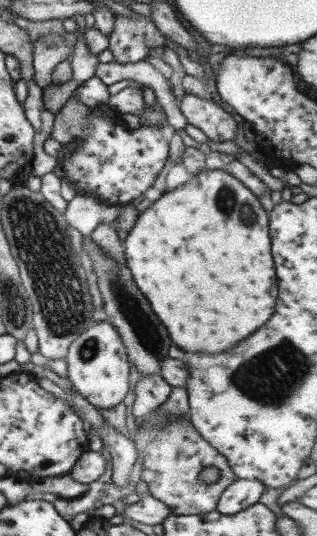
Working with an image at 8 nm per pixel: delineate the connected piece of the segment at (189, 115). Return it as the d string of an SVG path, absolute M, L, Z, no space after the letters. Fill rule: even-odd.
M187 93L180 102L180 111L188 119L188 124L200 128L213 142L233 141L239 130L234 115L214 103L213 99Z

